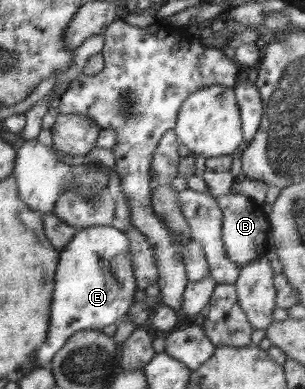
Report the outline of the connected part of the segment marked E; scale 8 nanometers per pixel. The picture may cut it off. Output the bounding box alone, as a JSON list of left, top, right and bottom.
[36,225,134,368]

